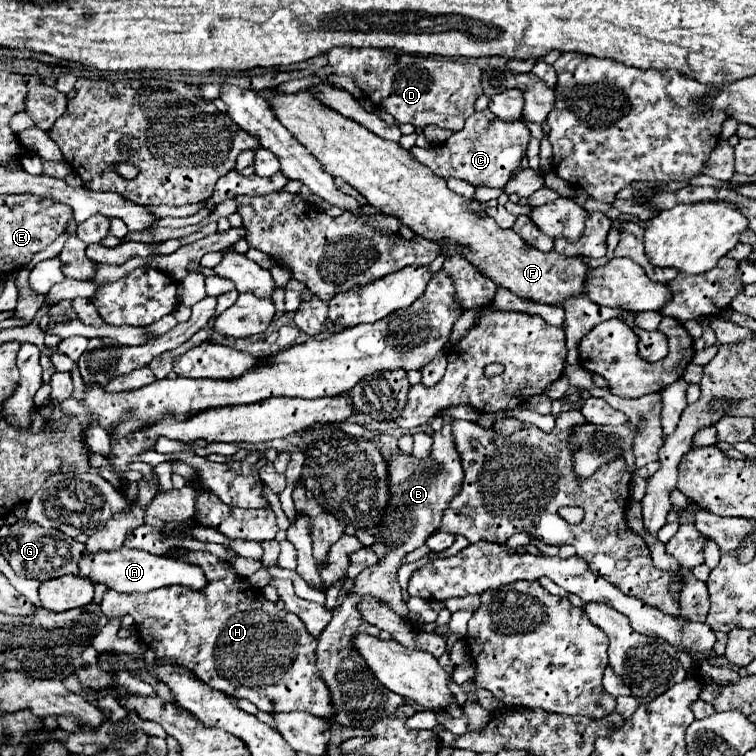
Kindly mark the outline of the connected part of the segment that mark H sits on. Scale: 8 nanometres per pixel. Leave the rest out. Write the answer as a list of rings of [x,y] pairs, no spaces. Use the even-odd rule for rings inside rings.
[[[188,551],[188,555],[182,555],[182,559],[204,571],[208,581],[204,589],[194,591],[182,585],[172,585],[148,593],[118,593],[108,589],[100,605],[102,613],[106,617],[132,615],[142,641],[156,651],[156,659],[176,659],[212,689],[218,689],[228,697],[248,699],[266,713],[306,711],[330,721],[332,715],[336,715],[336,709],[332,707],[328,685],[316,667],[318,639],[308,635],[300,617],[286,609],[278,609],[276,603],[270,603],[260,589],[256,595],[256,589],[248,583],[248,579],[240,579],[228,561],[222,561],[212,553]]]

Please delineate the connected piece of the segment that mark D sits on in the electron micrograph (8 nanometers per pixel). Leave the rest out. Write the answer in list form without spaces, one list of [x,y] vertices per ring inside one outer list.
[[[336,47],[326,53],[330,67],[336,75],[346,75],[356,81],[356,85],[380,107],[384,107],[398,123],[410,123],[414,127],[438,125],[450,131],[460,131],[464,121],[474,113],[474,101],[482,95],[480,87],[480,69],[468,61],[444,59],[444,57],[424,57],[424,55],[406,55],[406,53],[390,53],[384,49],[352,49],[352,47]]]

